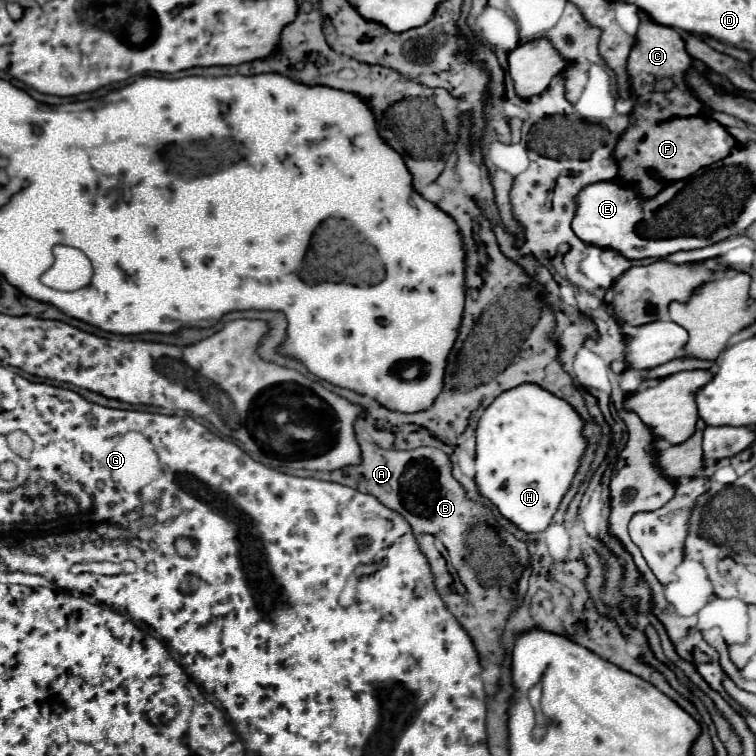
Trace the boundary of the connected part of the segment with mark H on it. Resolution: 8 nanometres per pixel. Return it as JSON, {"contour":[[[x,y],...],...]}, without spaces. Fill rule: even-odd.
{"contour":[[[520,385],[502,395],[498,395],[490,407],[482,413],[476,429],[476,475],[474,483],[478,485],[480,495],[490,499],[500,515],[514,523],[526,533],[544,531],[552,515],[556,513],[564,493],[568,491],[574,473],[578,471],[580,457],[586,449],[586,439],[582,437],[584,421],[580,415],[562,399],[546,393],[538,385]]]}

